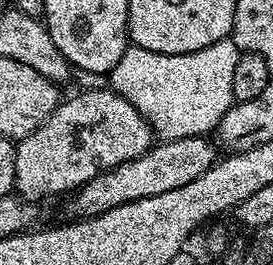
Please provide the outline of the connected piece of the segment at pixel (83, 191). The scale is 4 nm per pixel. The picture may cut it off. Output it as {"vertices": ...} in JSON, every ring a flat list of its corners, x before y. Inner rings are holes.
{"vertices":[[190,136,156,143,151,151,129,162,121,162,121,166,110,168,108,172,97,174,88,184,82,184,68,199,72,200,68,202,67,208,75,218,100,216,122,204,141,198,153,198,153,194,165,194,165,190,189,186,189,182,201,178,205,170,215,165,216,145,211,145,209,141,207,136]]}

